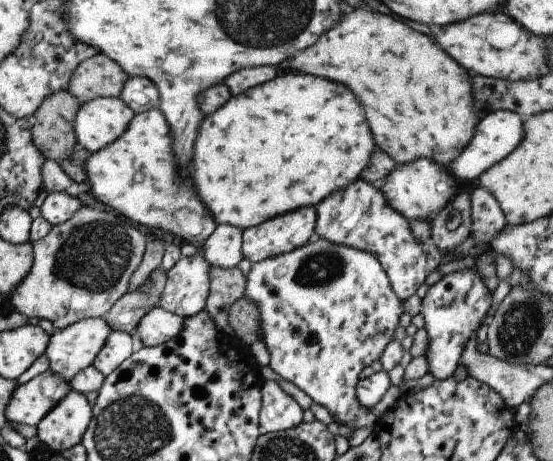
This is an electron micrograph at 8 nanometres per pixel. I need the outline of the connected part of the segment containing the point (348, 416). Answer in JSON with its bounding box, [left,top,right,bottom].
[243,238,404,429]

